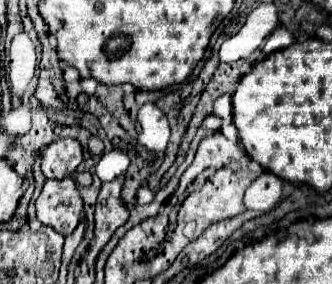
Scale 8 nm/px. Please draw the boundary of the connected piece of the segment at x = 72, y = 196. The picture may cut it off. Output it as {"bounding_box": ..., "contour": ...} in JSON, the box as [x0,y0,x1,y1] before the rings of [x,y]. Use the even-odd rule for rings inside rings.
{"bounding_box":[36,178,82,234],"contour":[[[72,178],[46,180],[36,200],[36,212],[38,220],[58,234],[72,234],[82,216],[82,196],[76,190],[76,182]]]}

